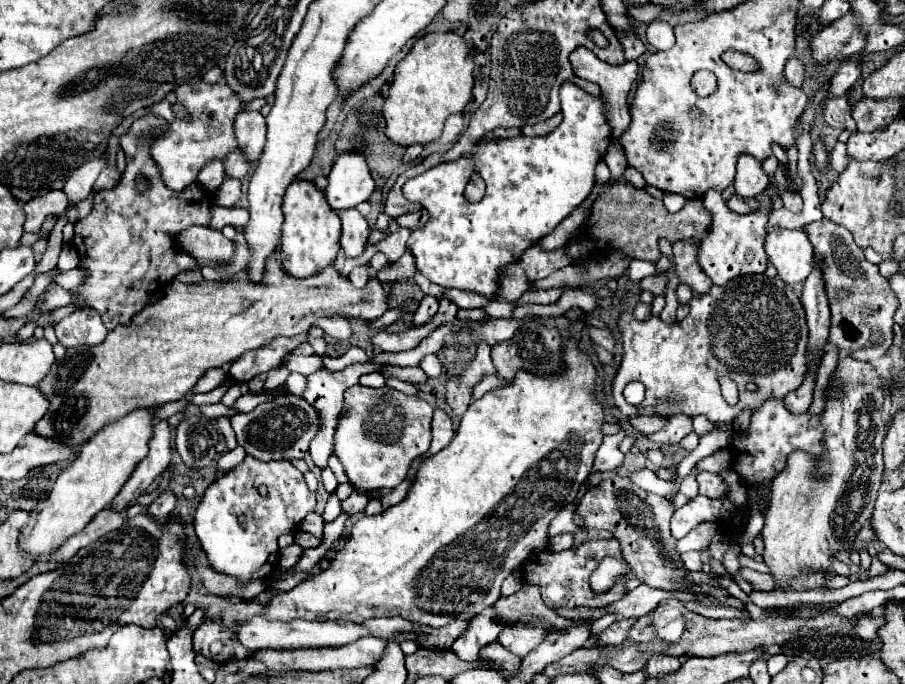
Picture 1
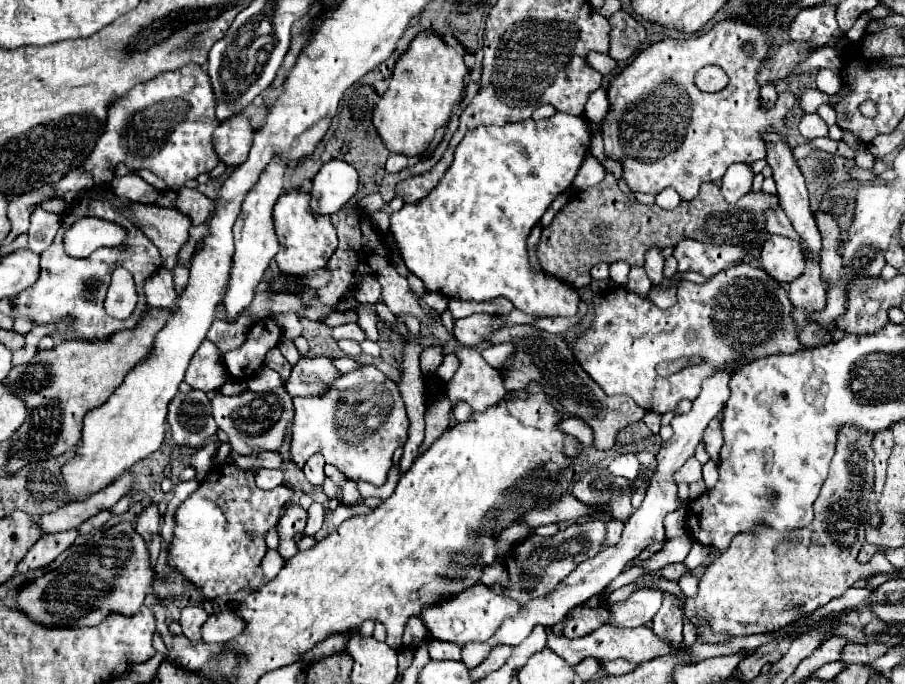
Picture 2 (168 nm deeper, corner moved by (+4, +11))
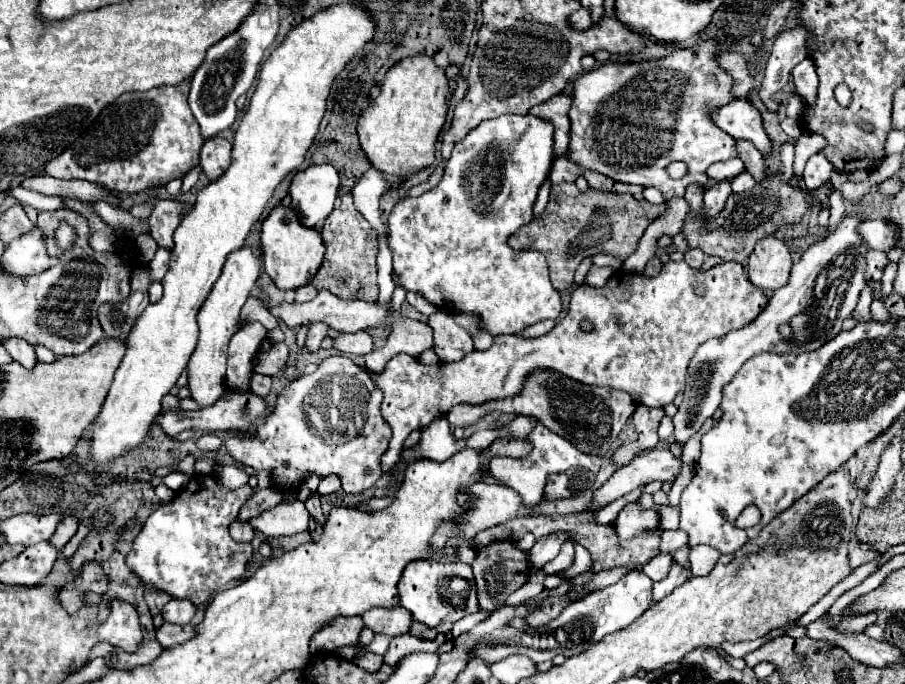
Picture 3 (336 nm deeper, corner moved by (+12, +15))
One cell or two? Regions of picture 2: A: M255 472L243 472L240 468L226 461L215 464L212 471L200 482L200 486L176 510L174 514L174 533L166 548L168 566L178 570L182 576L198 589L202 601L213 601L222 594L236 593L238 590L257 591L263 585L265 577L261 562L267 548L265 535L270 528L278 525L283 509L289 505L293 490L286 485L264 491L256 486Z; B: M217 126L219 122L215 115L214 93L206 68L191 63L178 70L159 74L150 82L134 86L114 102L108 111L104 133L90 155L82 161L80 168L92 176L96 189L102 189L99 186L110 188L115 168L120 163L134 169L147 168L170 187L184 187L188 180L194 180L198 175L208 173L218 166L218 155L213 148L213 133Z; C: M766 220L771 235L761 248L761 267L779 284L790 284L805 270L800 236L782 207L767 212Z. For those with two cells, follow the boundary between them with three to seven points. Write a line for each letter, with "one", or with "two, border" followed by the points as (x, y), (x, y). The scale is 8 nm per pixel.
A: one
B: one
C: two, border (771, 234), (778, 233), (795, 239), (800, 243)

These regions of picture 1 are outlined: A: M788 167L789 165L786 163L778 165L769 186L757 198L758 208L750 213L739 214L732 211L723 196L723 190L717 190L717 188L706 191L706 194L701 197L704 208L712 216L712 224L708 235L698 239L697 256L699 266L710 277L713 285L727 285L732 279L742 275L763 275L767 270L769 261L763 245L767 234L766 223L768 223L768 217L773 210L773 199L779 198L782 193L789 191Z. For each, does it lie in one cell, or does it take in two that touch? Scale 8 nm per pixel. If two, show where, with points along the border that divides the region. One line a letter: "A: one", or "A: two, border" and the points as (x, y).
A: one

